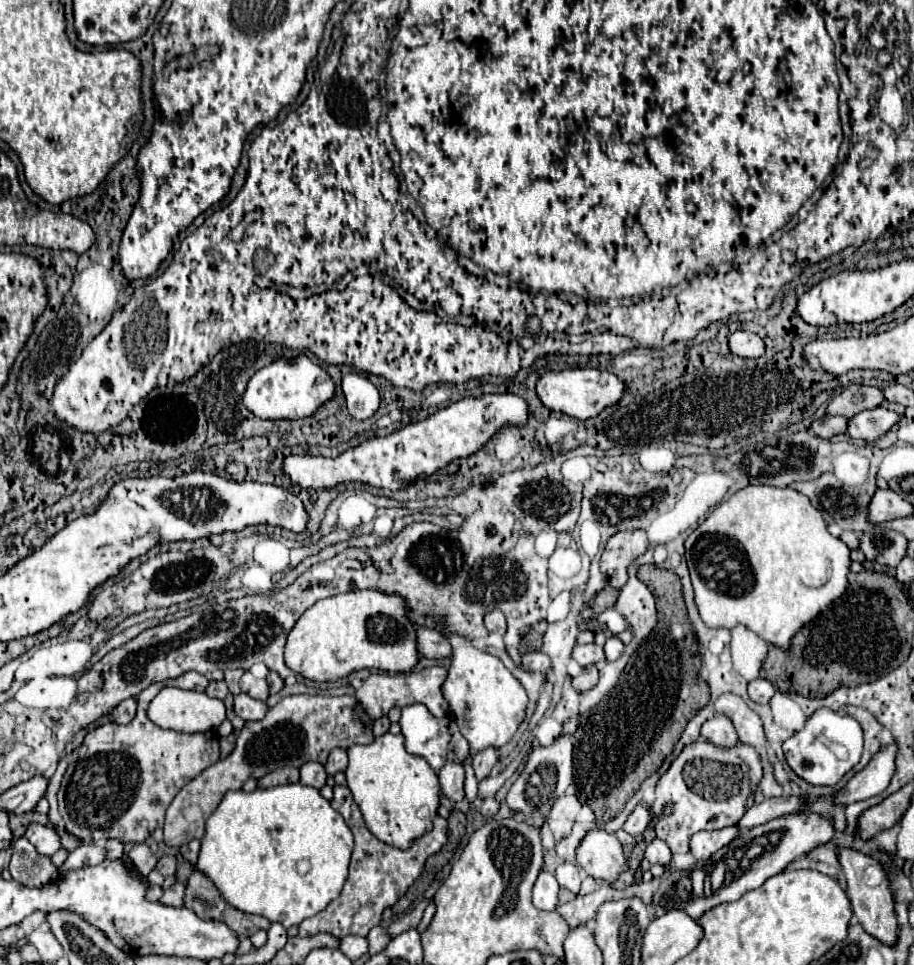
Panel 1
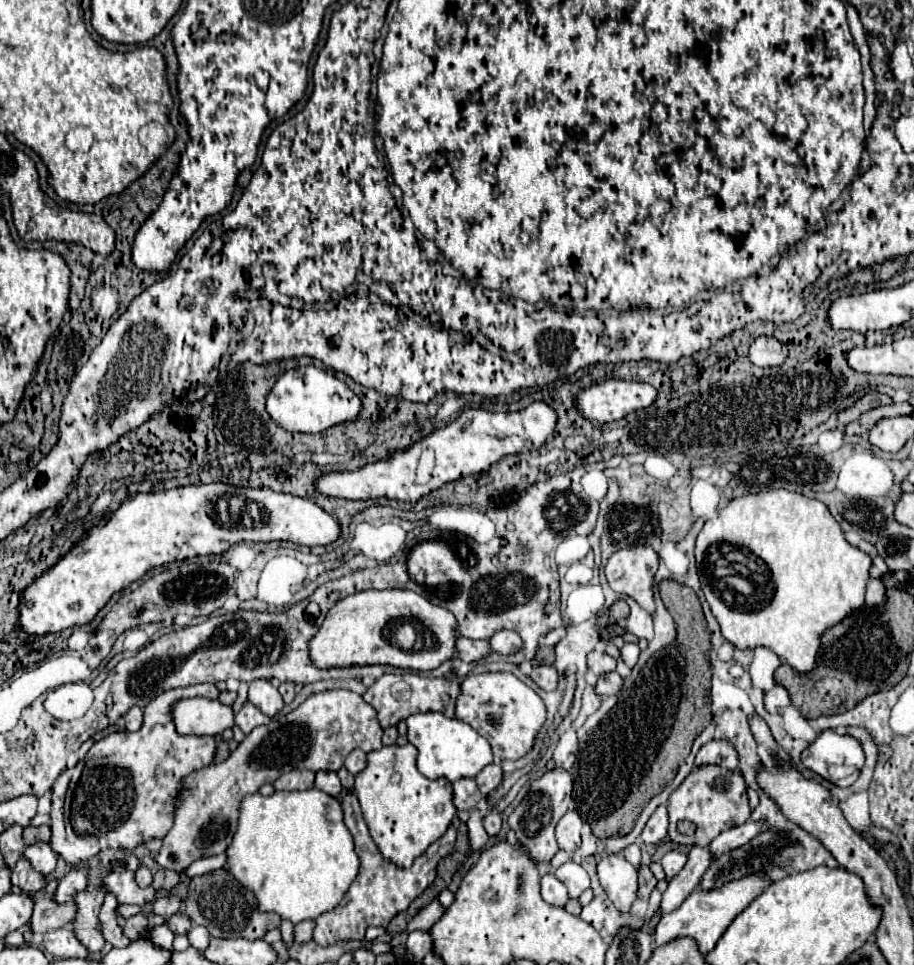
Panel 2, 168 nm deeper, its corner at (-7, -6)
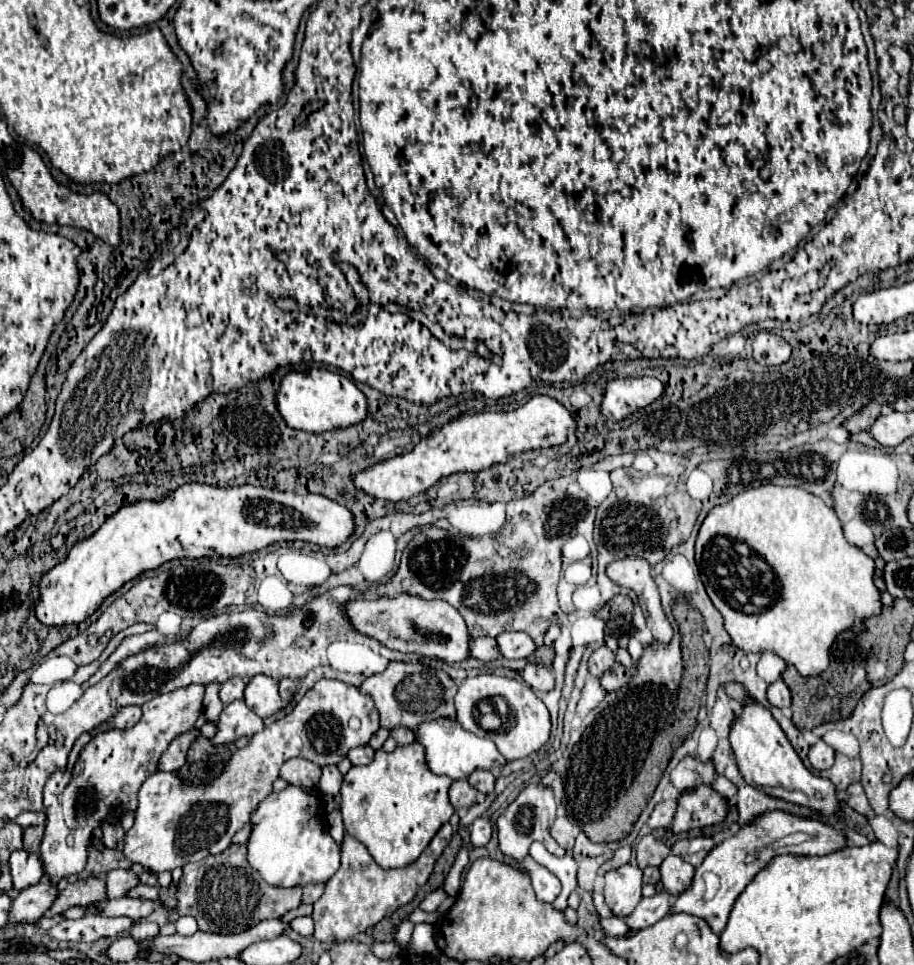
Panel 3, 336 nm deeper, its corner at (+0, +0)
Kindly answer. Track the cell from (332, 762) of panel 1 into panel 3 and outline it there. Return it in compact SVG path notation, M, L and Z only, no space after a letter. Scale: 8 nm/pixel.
M369 745L365 747L353 747L349 753L347 753L347 759L353 763L353 765L367 765L369 761L373 761L373 749Z

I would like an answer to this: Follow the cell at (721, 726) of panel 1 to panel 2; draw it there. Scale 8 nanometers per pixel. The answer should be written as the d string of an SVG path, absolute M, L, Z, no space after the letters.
M714 739L698 751L694 767L700 767L700 765L720 765L728 771L734 771L738 767L738 753L734 751L732 743L724 739Z

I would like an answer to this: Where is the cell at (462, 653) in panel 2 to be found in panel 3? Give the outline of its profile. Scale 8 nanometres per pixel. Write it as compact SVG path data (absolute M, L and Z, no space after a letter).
M477 637L469 643L469 655L481 661L493 661L499 657L497 641L493 637Z

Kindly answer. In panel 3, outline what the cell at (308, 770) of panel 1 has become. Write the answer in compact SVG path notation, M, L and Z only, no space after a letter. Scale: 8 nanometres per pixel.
M327 765L327 767L321 769L321 777L319 777L317 789L323 795L337 797L339 795L339 789L341 789L341 783L343 783L343 775L339 773L337 765Z

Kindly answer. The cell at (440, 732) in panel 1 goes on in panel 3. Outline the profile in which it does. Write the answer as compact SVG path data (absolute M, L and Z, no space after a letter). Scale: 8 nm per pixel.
M441 717L435 721L421 723L415 731L415 741L419 741L425 747L425 765L435 775L447 775L453 781L467 779L475 769L501 769L507 761L497 751L495 743L485 737L477 737L471 731L465 731L457 719Z

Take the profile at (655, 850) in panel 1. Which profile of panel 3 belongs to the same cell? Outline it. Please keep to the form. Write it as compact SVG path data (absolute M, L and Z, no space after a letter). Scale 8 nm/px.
M669 853L663 859L659 871L661 871L661 883L665 885L665 889L671 895L679 895L691 883L691 877L695 873L695 867L689 865L687 861L683 861L679 855Z

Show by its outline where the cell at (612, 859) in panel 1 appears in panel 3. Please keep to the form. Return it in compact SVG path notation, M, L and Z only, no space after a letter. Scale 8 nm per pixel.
M621 865L605 873L605 903L617 917L633 913L641 901L641 869L633 865Z

